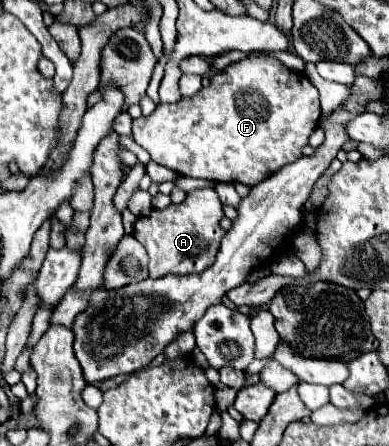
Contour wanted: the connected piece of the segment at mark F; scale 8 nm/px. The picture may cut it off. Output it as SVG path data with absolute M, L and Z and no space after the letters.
M260 52L226 66L222 72L216 72L210 86L202 88L192 98L182 98L176 104L160 104L152 116L132 120L132 134L136 144L140 144L154 162L182 176L256 186L284 164L302 156L300 150L308 144L308 136L316 128L320 114L318 90L306 74L288 70L270 52Z

